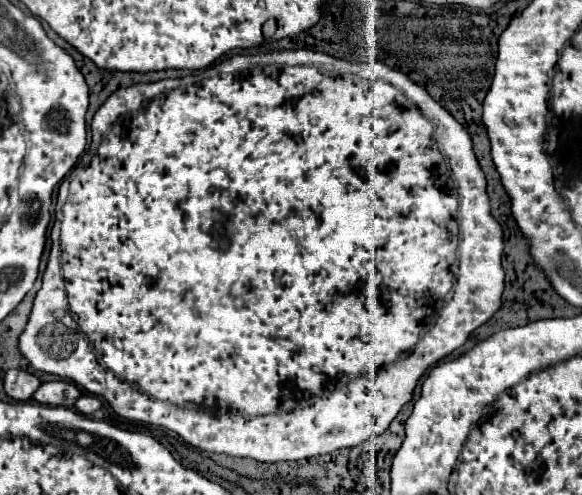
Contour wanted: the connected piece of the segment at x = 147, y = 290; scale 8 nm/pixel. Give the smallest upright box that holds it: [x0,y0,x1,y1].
[18,34,504,463]

